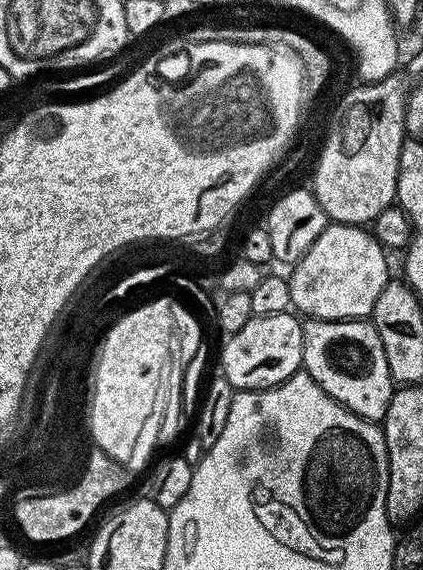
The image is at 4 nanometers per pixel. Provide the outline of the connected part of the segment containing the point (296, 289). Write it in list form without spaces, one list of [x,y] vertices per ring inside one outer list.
[[[328,223],[326,229],[317,238],[303,257],[297,261],[289,272],[291,286],[291,308],[296,313],[312,320],[357,320],[370,317],[381,290],[389,283],[387,276],[388,253],[366,227],[358,224]]]

